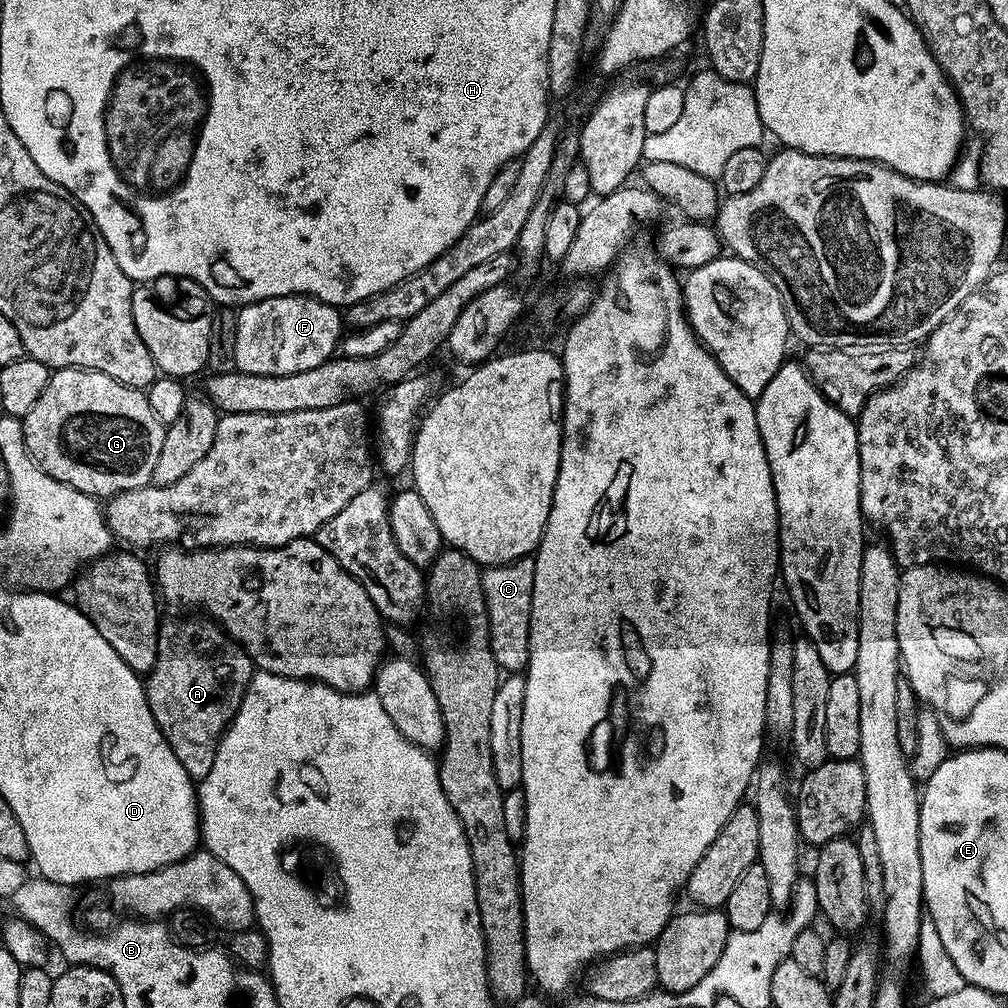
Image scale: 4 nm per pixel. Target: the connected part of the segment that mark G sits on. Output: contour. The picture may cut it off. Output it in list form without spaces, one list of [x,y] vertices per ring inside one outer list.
[[[58,368],[48,377],[46,390],[22,418],[24,447],[40,468],[58,482],[74,486],[87,496],[111,498],[118,492],[145,487],[162,454],[165,425],[150,410],[147,395],[90,368]]]

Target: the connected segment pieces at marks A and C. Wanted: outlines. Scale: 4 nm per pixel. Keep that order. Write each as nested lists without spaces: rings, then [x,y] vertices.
[[[211,618],[203,619],[204,620],[165,619],[163,623],[161,623],[160,631],[156,634],[157,660],[154,662],[152,671],[147,673],[146,676],[148,705],[154,714],[154,722],[162,730],[162,734],[170,746],[170,750],[174,750],[174,758],[178,758],[178,762],[182,762],[182,770],[186,770],[186,774],[194,782],[204,780],[206,774],[210,774],[210,766],[214,766],[214,754],[216,753],[216,748],[220,745],[220,737],[223,736],[224,731],[228,729],[228,723],[235,718],[236,711],[240,709],[240,703],[248,689],[248,683],[252,681],[254,675],[254,665],[246,649],[244,649],[237,640],[233,640],[215,620]]]
[[[535,555],[523,556],[509,564],[494,564],[480,573],[490,622],[490,644],[498,667],[508,674],[520,674],[530,658],[530,610],[534,602]]]

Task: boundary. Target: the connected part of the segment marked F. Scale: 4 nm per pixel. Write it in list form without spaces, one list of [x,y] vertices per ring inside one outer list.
[[[275,296],[245,304],[236,313],[236,368],[263,376],[298,374],[333,359],[342,340],[342,312],[317,296]]]

